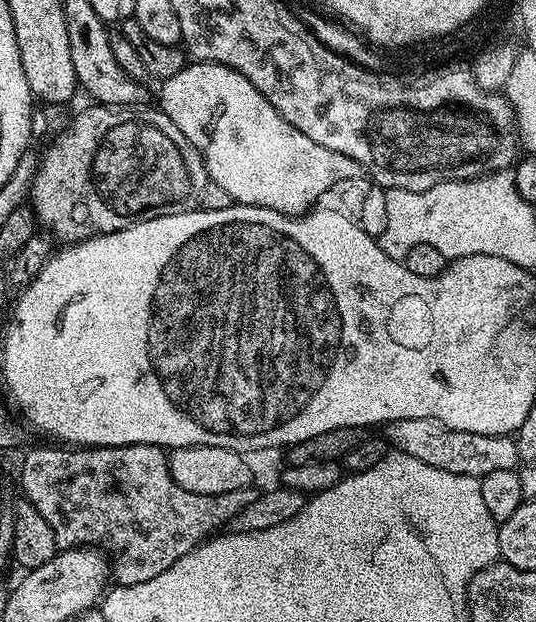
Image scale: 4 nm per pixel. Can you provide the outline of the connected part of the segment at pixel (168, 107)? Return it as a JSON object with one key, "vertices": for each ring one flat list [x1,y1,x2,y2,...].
{"vertices":[[193,61,175,73,175,77,164,80,160,87,160,110,171,117,171,121,179,125,179,133,183,133,183,137,195,145,203,157,205,172,209,174,210,180,222,189,227,189,234,204,270,207,282,211,284,215,299,215,308,212,316,204,313,202,320,195,327,194,336,183,341,183,344,179,357,181,362,178,362,169,345,165,345,157,341,163,337,163,335,149,321,145,321,151,309,151,309,139,305,139,303,133,285,135,285,123,281,119,269,119,269,111,261,111,263,93,259,93,259,89,255,89,255,85,251,85,243,73,227,65]]}

